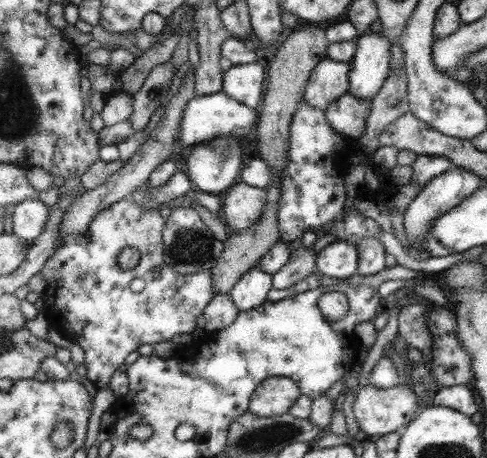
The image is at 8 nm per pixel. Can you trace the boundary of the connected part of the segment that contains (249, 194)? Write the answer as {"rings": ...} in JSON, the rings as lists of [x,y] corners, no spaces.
{"rings":[[[240,180],[233,186],[230,186],[230,189],[227,190],[227,194],[225,194],[223,200],[221,200],[219,214],[223,220],[223,225],[228,225],[230,230],[243,230],[250,228],[251,225],[257,224],[259,218],[261,218],[265,202],[266,191],[264,189],[249,186],[247,183]]]}

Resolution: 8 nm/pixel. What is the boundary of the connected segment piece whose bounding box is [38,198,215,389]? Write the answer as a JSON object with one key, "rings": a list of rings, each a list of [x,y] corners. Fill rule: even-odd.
{"rings":[[[123,198],[110,204],[107,208],[100,210],[94,216],[94,219],[89,222],[83,233],[64,236],[62,238],[62,245],[54,250],[54,253],[50,256],[47,262],[44,263],[42,271],[38,272],[38,274],[45,279],[44,291],[41,294],[39,301],[44,304],[43,310],[46,321],[48,322],[48,328],[52,328],[55,334],[60,334],[63,338],[74,342],[77,346],[82,348],[84,352],[83,365],[86,368],[86,378],[93,383],[96,389],[107,388],[109,386],[110,376],[115,373],[117,366],[123,363],[123,358],[125,358],[129,352],[137,350],[141,344],[154,345],[157,342],[170,341],[175,334],[189,334],[192,330],[195,330],[195,320],[197,320],[197,316],[202,314],[203,309],[206,308],[215,295],[214,282],[212,281],[212,274],[209,269],[201,270],[193,274],[181,275],[175,272],[173,268],[166,266],[166,262],[163,262],[164,248],[161,248],[161,230],[163,229],[163,218],[159,216],[157,209],[153,209],[153,212],[149,212],[149,210],[136,205],[129,200],[129,198]],[[124,248],[134,248],[139,253],[139,262],[137,262],[135,268],[131,268],[131,270],[121,270],[121,268],[117,266],[117,257]],[[133,278],[140,278],[143,280],[143,289],[140,292],[132,292],[129,289],[129,282],[131,282]]]}

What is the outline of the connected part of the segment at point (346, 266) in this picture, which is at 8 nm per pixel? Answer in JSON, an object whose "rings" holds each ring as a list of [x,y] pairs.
{"rings":[[[337,242],[324,246],[314,256],[315,270],[328,278],[348,279],[358,269],[358,251],[353,243]]]}

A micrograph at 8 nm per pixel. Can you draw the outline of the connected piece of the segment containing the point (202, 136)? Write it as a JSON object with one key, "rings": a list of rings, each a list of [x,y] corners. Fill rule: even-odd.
{"rings":[[[222,91],[190,98],[183,109],[179,126],[180,140],[178,147],[194,146],[201,142],[209,142],[213,137],[231,136],[241,137],[248,134],[255,126],[254,109],[226,95]]]}

